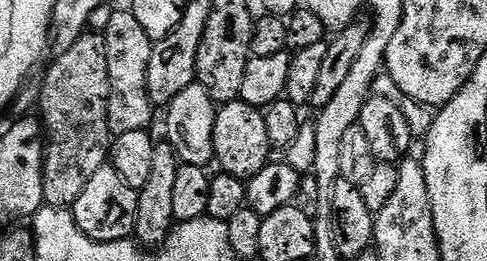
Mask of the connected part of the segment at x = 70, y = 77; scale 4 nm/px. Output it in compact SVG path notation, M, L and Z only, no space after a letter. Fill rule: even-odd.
M97 31L83 32L68 50L57 53L53 57L54 65L46 72L42 84L38 88L37 111L44 129L46 153L42 159L42 199L49 207L73 209L76 198L88 186L92 174L96 170L107 167L110 159L110 146L112 137L108 126L108 54L104 38Z

